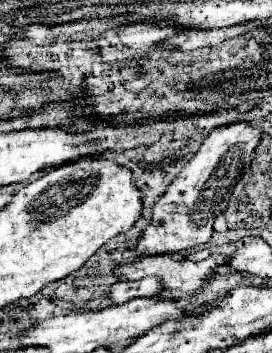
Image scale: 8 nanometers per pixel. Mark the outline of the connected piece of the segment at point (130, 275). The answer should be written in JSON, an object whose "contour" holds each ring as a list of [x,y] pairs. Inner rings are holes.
{"contour":[[[171,254],[143,256],[131,264],[117,266],[115,276],[121,280],[141,280],[145,276],[159,276],[163,280],[163,286],[169,290],[183,290],[187,294],[195,294],[199,288],[205,286],[211,274],[225,266],[225,262],[229,262],[227,256],[215,254],[201,262],[177,258]]]}

